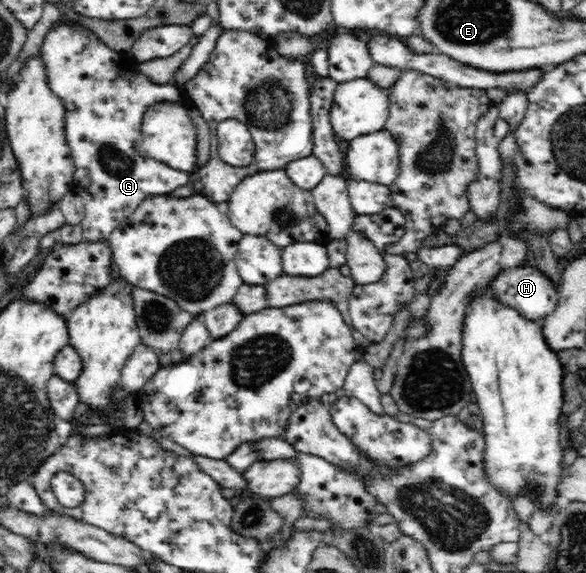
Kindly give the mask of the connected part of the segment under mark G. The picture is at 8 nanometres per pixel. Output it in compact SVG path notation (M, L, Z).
M61 17L59 19L59 23L55 23L55 27L49 27L47 29L47 33L45 33L45 39L40 47L40 55L43 59L43 64L45 64L45 68L47 68L48 75L48 83L50 84L50 88L55 92L55 95L58 95L64 103L66 114L65 114L65 131L66 136L69 142L69 147L71 148L71 155L73 157L73 161L76 167L76 175L73 178L73 183L77 187L81 187L81 189L86 189L83 191L85 195L89 195L90 199L85 197L85 217L80 221L80 224L83 228L83 237L85 240L90 241L99 241L101 239L108 239L109 235L113 233L114 229L117 229L121 222L125 221L134 211L139 207L146 199L150 197L166 195L173 191L173 189L177 189L177 187L183 187L191 181L189 179L189 172L177 170L174 167L169 167L165 163L161 163L152 157L147 155L147 152L144 151L142 147L142 117L145 115L147 108L149 106L153 106L154 103L162 102L162 101L171 101L173 103L185 103L185 95L183 94L183 90L179 88L175 88L173 83L169 84L156 84L153 83L149 77L147 77L141 70L138 70L138 63L134 60L133 55L130 53L119 53L114 49L111 49L106 43L103 43L98 37L96 33L87 29L86 25L79 23L78 21L68 21L64 19L65 17Z

